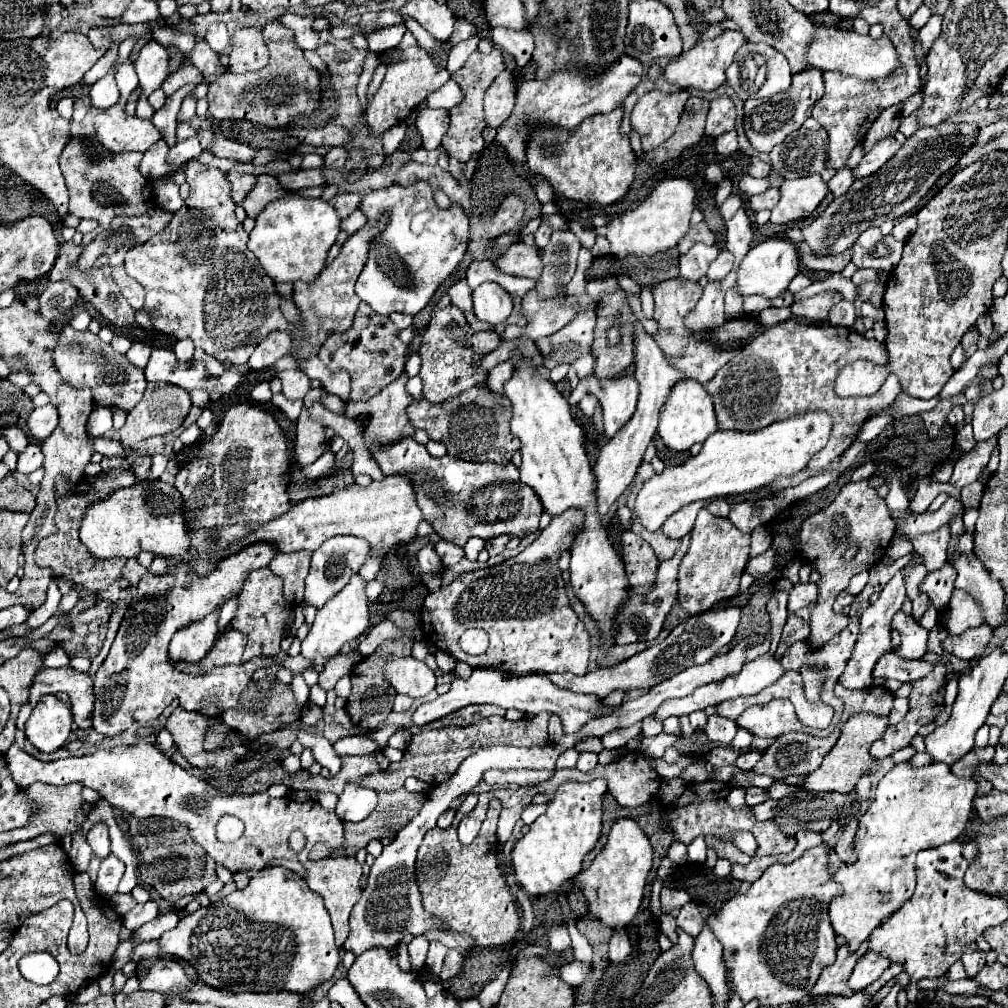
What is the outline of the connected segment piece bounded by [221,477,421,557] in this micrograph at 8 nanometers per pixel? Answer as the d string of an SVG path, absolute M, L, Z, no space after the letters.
M385 477L383 481L373 481L369 487L349 485L343 489L335 489L329 495L309 497L297 505L293 505L285 515L269 521L247 533L245 539L231 543L225 547L221 557L229 557L239 553L243 547L253 543L267 541L279 553L293 553L293 551L315 551L319 549L329 537L335 535L355 535L363 537L371 543L373 551L381 551L383 547L393 549L399 543L409 543L417 535L417 525L421 521L421 509L417 507L413 487L409 485L407 477Z

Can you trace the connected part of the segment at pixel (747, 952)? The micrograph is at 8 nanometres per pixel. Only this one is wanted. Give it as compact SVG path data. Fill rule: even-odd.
M821 843L807 849L793 863L771 865L745 895L733 895L723 903L719 911L711 915L709 927L725 947L723 955L727 957L727 967L731 969L731 983L743 1003L757 999L761 1007L777 1007L781 1003L797 1001L809 995L821 971L833 965L837 943L829 921L829 903L841 895L843 887L831 879L827 859L831 849L833 847L829 843Z

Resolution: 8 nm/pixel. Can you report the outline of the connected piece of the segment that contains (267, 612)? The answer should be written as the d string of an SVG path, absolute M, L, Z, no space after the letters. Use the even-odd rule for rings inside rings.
M269 567L255 569L247 577L245 587L237 601L239 605L231 619L231 629L237 629L249 637L247 647L243 651L243 661L249 661L261 655L277 655L281 651L279 643L285 635L285 623L293 613L293 607L283 597L283 579L277 577Z

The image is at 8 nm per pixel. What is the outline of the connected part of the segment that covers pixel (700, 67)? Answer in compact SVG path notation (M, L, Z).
M725 31L717 39L705 39L699 41L695 47L689 51L683 51L677 59L671 59L667 67L663 69L663 77L677 85L679 89L699 89L699 91L715 91L719 85L725 83L725 69L731 65L733 55L737 49L745 43L747 39L743 37L741 31Z

